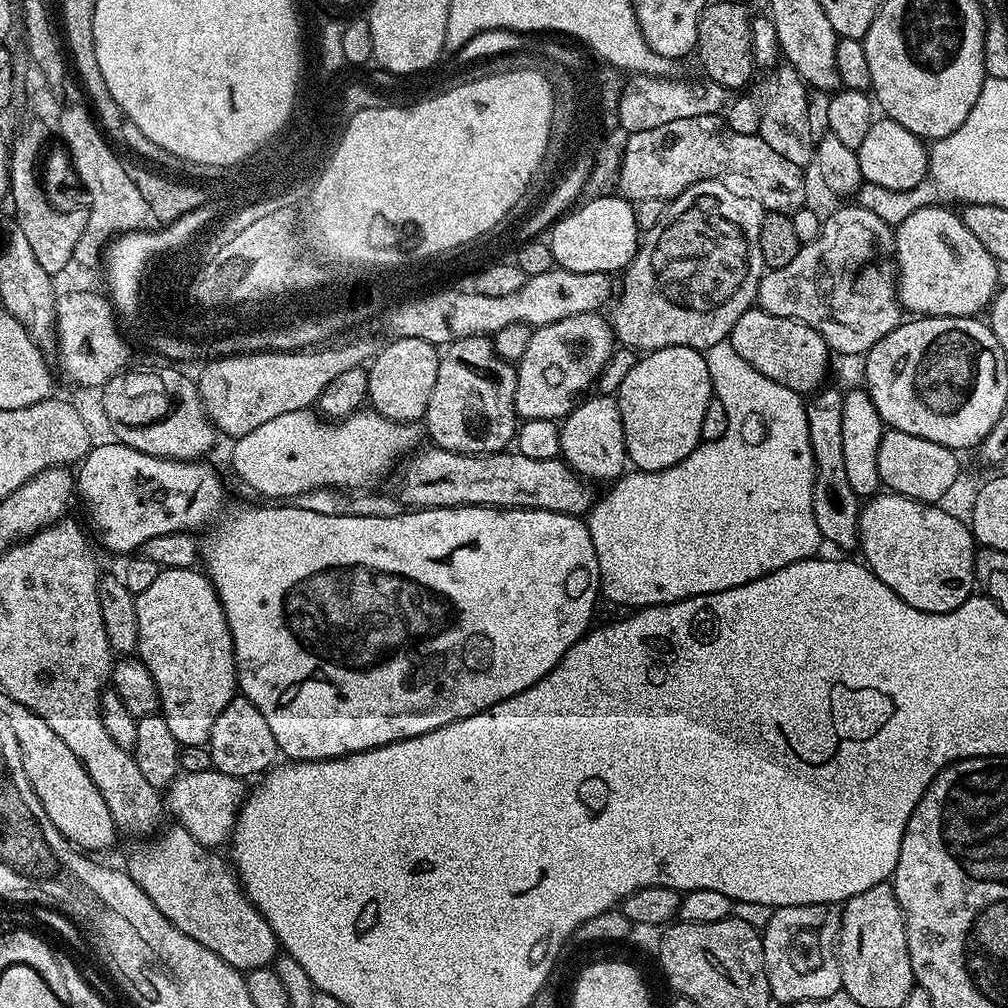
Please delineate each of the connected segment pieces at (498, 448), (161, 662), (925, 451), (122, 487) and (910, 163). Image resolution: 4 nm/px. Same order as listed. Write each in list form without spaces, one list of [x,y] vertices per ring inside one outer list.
[[[470,336],[447,345],[440,358],[438,378],[434,378],[434,390],[430,390],[427,424],[431,443],[451,452],[483,456],[503,452],[515,441],[516,370],[496,353],[495,343],[489,337]]]
[[[195,567],[165,568],[148,589],[142,590],[135,597],[138,659],[146,666],[146,670],[150,670],[160,695],[160,712],[166,726],[170,726],[170,734],[174,734],[174,738],[183,747],[207,745],[218,714],[226,710],[238,692],[236,655],[224,607],[212,581],[203,571],[196,571]]]
[[[885,431],[878,448],[878,474],[880,483],[889,492],[924,504],[936,504],[956,484],[960,476],[960,460],[953,449],[914,434]]]
[[[119,442],[112,445],[98,445],[89,451],[79,465],[80,476],[78,472],[78,496],[88,503],[88,512],[92,515],[92,520],[96,523],[96,528],[100,531],[100,536],[104,539],[104,544],[112,552],[128,552],[124,554],[132,554],[137,551],[150,538],[154,538],[158,534],[170,534],[171,532],[186,532],[191,533],[192,528],[200,528],[203,524],[208,524],[220,512],[220,507],[224,504],[224,488],[220,485],[220,476],[216,473],[216,468],[212,464],[204,464],[203,459],[198,460],[169,460],[162,456],[151,456],[145,452],[134,450],[128,444]]]
[[[887,118],[873,119],[862,146],[856,149],[858,166],[862,170],[864,180],[895,192],[908,192],[929,179],[929,155],[925,141],[906,130],[906,126],[898,126],[898,122]]]

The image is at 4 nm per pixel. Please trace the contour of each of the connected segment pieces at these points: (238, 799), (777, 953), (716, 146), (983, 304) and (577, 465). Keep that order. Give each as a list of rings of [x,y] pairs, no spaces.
[[[215,770],[202,773],[177,775],[163,793],[162,800],[172,811],[172,816],[179,827],[209,850],[219,849],[219,844],[227,845],[236,827],[236,817],[240,815],[240,807],[246,799],[245,781],[239,776],[227,776]]]
[[[799,904],[777,908],[762,930],[764,965],[773,1001],[790,1006],[803,1000],[821,1000],[841,991],[838,933],[840,917],[822,904]]]
[[[719,115],[678,118],[678,122],[654,126],[654,130],[631,133],[625,142],[614,188],[624,199],[633,202],[644,199],[671,202],[690,185],[723,177],[723,172],[745,176],[756,187],[755,195],[769,212],[791,214],[805,207],[804,199],[808,196],[805,169],[770,150],[758,134],[732,132]]]
[[[929,206],[914,210],[901,224],[894,228],[894,268],[898,273],[898,299],[901,309],[920,316],[971,316],[991,305],[997,291],[996,259],[982,246],[961,220],[948,208]]]
[[[592,395],[581,399],[560,424],[560,456],[565,464],[589,481],[615,482],[620,479],[626,465],[620,402],[615,395]]]

